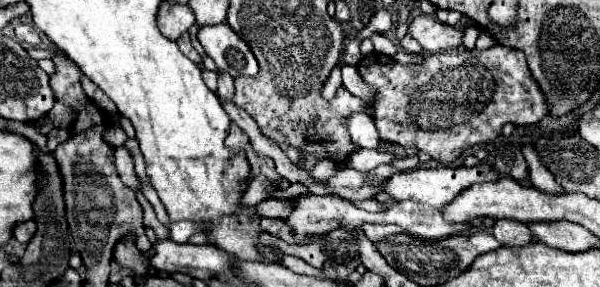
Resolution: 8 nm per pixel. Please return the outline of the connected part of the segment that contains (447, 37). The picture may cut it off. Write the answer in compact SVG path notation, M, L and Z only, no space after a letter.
M414 16L414 20L408 20L408 36L420 42L424 52L442 52L454 46L460 46L462 32L438 22L434 16Z

